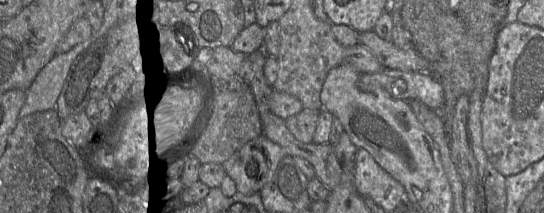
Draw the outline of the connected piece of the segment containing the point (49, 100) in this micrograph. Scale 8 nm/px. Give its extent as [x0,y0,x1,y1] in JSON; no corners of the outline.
[19,40,91,119]

